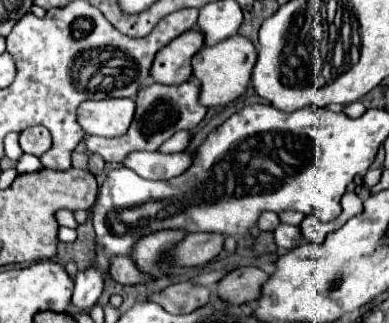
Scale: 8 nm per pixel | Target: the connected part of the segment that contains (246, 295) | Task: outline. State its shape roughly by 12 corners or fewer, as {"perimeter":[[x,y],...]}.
{"perimeter":[[236,268],[218,282],[216,296],[228,304],[260,298],[260,268]]}

